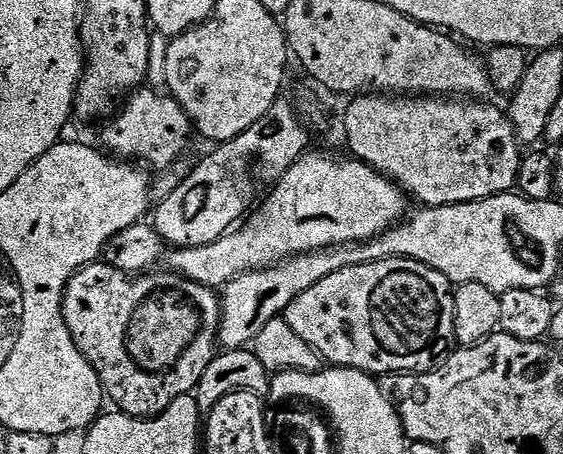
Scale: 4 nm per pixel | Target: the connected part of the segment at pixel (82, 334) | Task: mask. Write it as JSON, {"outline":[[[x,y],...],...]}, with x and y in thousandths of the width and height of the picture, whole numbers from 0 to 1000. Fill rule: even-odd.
{"outline":[[[181,579],[139,593],[112,652],[112,700],[130,756],[172,817],[185,868],[206,903],[227,919],[265,921],[290,910],[307,879],[345,868],[364,808],[385,784],[393,654],[373,628],[337,619],[302,597],[259,606],[217,601]]]}

